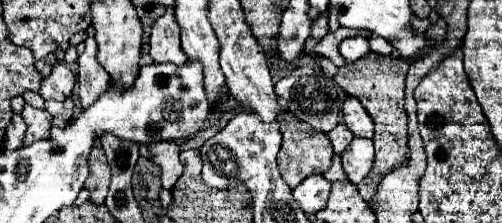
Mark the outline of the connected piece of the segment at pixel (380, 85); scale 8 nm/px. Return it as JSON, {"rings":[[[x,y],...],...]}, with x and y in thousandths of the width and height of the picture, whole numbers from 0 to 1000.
{"rings":[[[733,233],[729,251],[713,260],[709,278],[689,278],[681,305],[673,305],[665,359],[677,377],[681,404],[689,404],[697,430],[713,439],[733,511],[745,538],[749,592],[745,592],[745,664],[749,664],[749,717],[733,780],[733,798],[713,825],[717,879],[737,906],[745,888],[745,861],[753,852],[753,825],[761,816],[761,789],[777,771],[789,744],[805,744],[817,691],[813,664],[813,520],[805,493],[805,395],[809,395],[809,323],[817,305],[821,269],[805,260],[781,260],[761,251],[749,233]]]}

